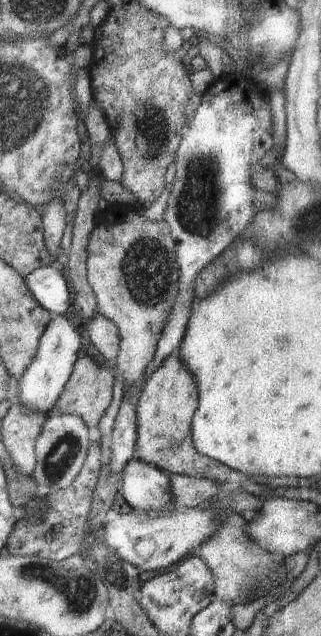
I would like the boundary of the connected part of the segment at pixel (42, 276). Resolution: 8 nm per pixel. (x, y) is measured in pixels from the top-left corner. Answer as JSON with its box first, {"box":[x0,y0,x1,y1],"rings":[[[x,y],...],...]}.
{"box":[24,265,72,318],"rings":[[[59,265],[35,269],[24,278],[24,281],[32,297],[50,313],[52,318],[66,313],[72,301],[72,295]]]}

